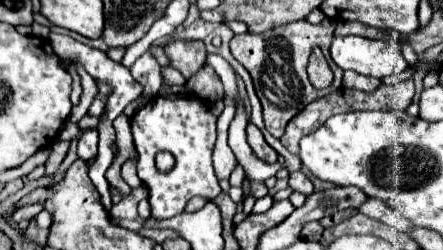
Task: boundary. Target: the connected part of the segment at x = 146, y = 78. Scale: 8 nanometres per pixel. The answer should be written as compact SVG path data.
M146 52L142 54L130 68L132 76L144 86L144 94L148 96L156 96L160 86L162 86L162 74L160 74L160 64L156 62L156 58Z

